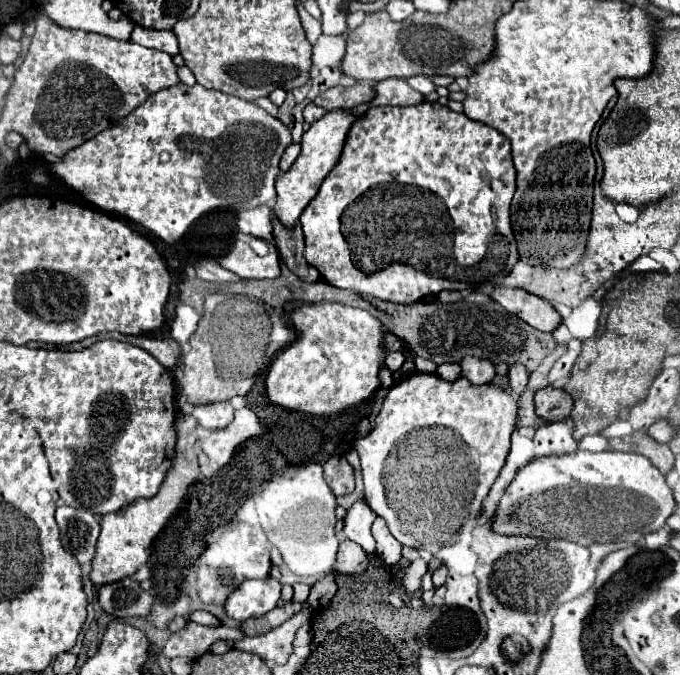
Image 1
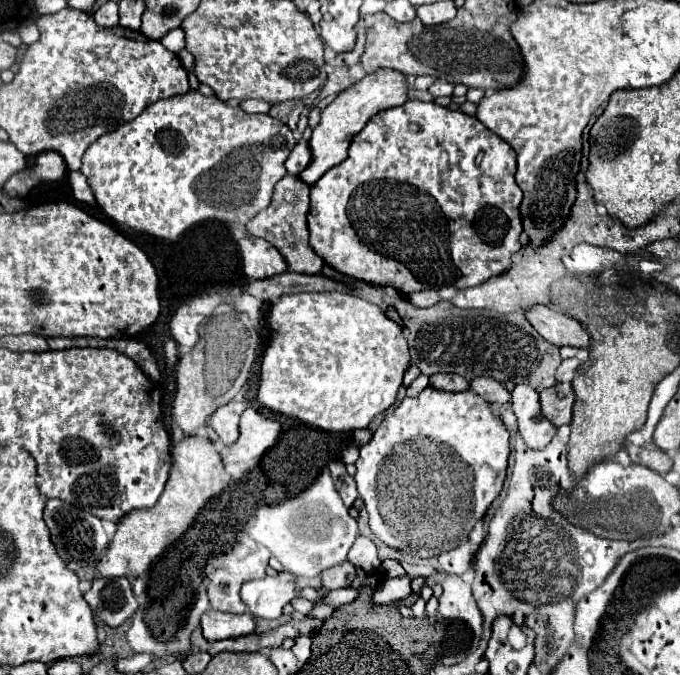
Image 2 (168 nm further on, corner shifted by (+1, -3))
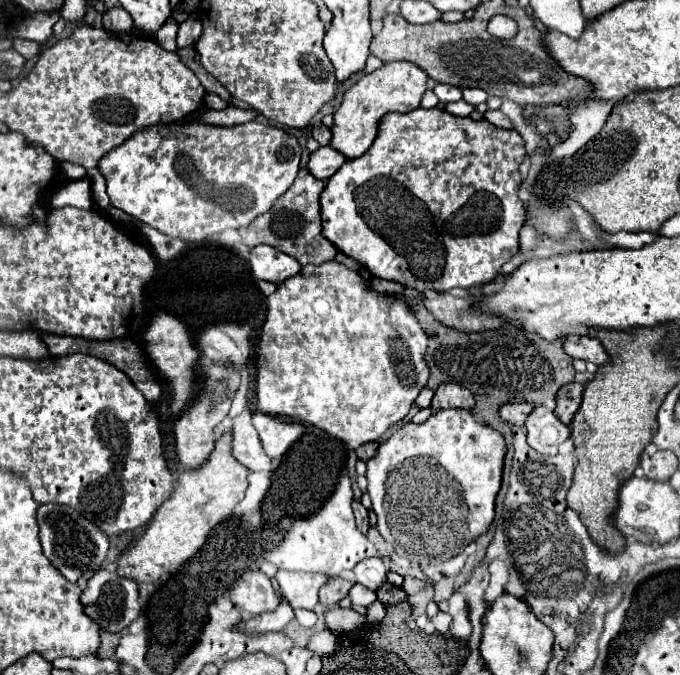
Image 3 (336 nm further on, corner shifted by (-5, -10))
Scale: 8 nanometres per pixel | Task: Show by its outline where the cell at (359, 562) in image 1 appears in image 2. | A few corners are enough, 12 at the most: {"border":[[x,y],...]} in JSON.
{"border":[[348,561],[322,573],[328,591],[348,587],[356,577]]}

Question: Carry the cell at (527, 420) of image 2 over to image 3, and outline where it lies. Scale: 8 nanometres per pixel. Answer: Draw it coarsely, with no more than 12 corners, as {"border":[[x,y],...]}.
{"border":[[534,406],[524,422],[528,444],[556,456],[570,436],[552,410]]}

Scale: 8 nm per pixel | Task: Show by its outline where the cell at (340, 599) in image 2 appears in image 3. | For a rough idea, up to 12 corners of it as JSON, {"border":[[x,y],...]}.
{"border":[[354,584],[350,600],[354,606],[370,606],[376,592]]}

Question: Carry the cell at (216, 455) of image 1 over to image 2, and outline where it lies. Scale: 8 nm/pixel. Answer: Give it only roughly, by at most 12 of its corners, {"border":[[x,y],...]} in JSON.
{"border":[[248,407],[240,439],[220,451],[226,465],[258,459],[277,443],[281,424]]}

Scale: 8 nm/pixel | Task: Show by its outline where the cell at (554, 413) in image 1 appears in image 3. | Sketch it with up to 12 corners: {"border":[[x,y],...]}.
{"border":[[570,382],[556,394],[558,420],[570,426],[580,408],[582,384]]}

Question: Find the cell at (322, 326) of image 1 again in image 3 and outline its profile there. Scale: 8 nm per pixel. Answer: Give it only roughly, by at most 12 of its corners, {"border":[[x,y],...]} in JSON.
{"border":[[336,260],[268,296],[260,412],[356,450],[430,370],[402,300]]}

